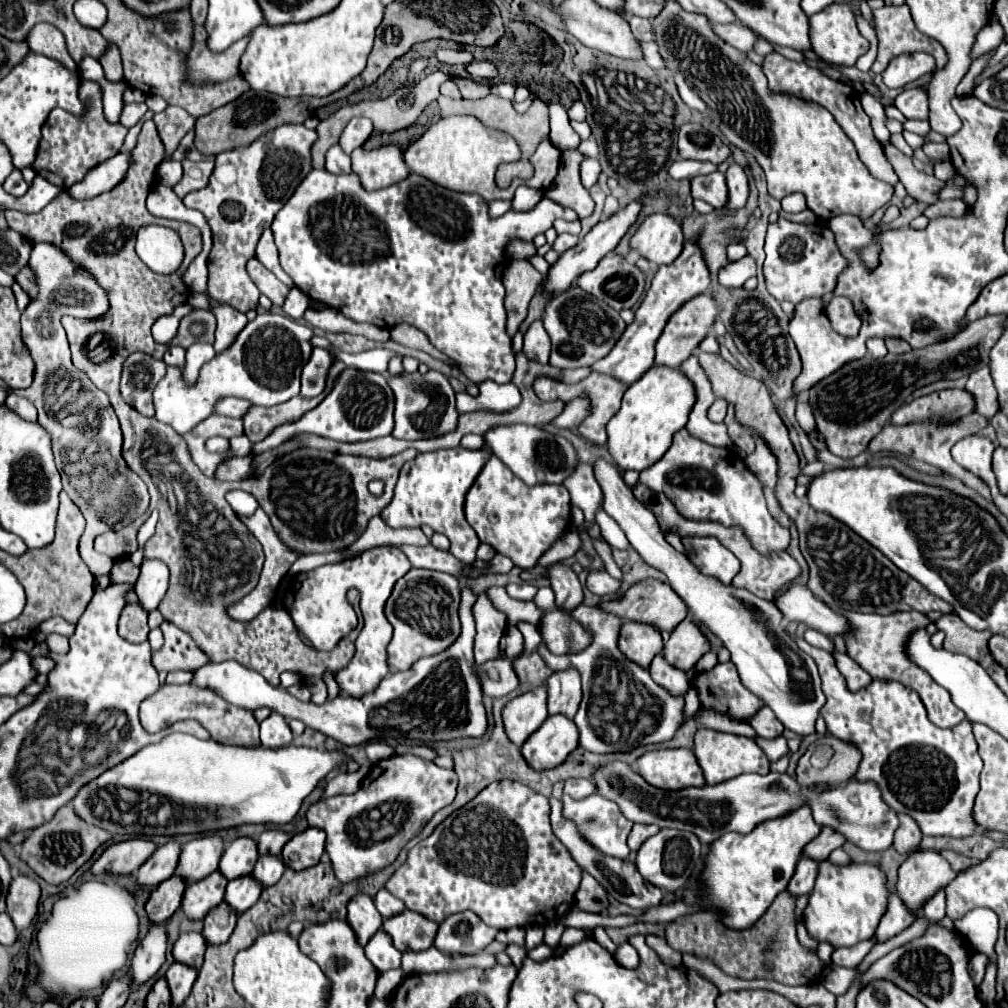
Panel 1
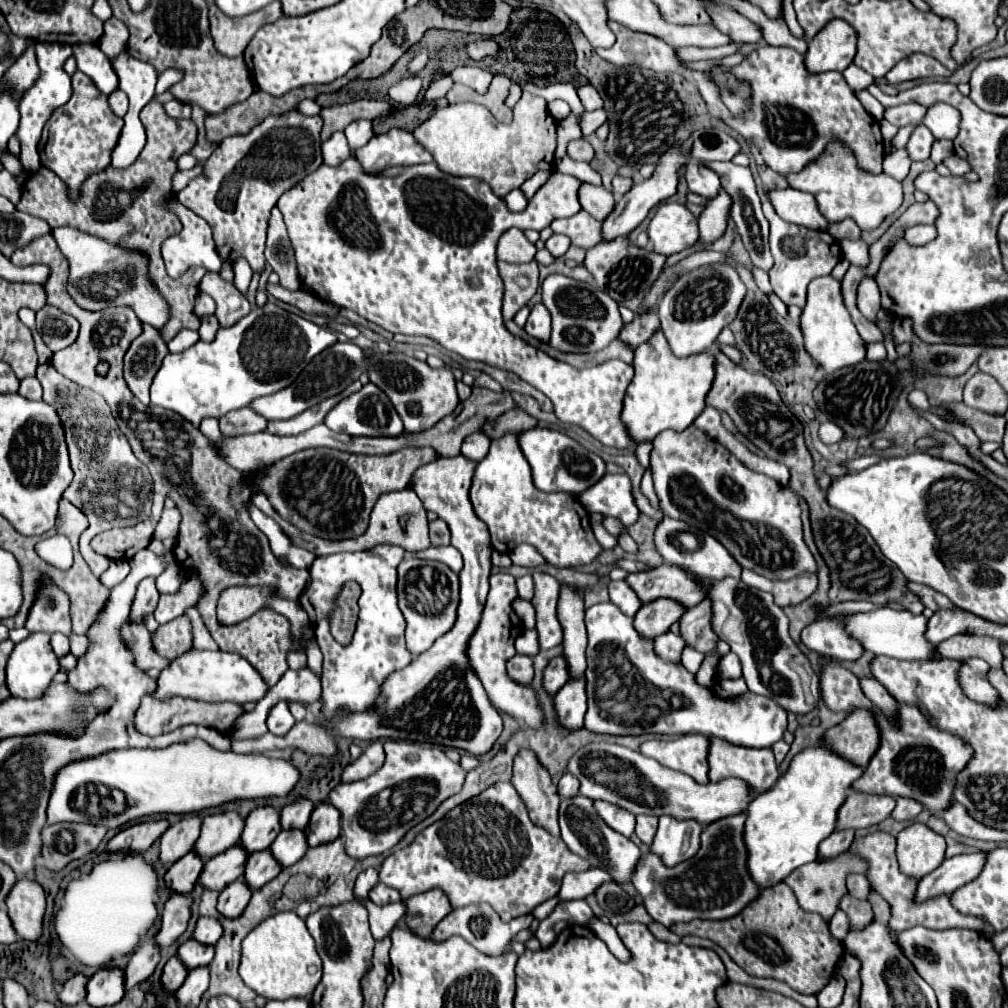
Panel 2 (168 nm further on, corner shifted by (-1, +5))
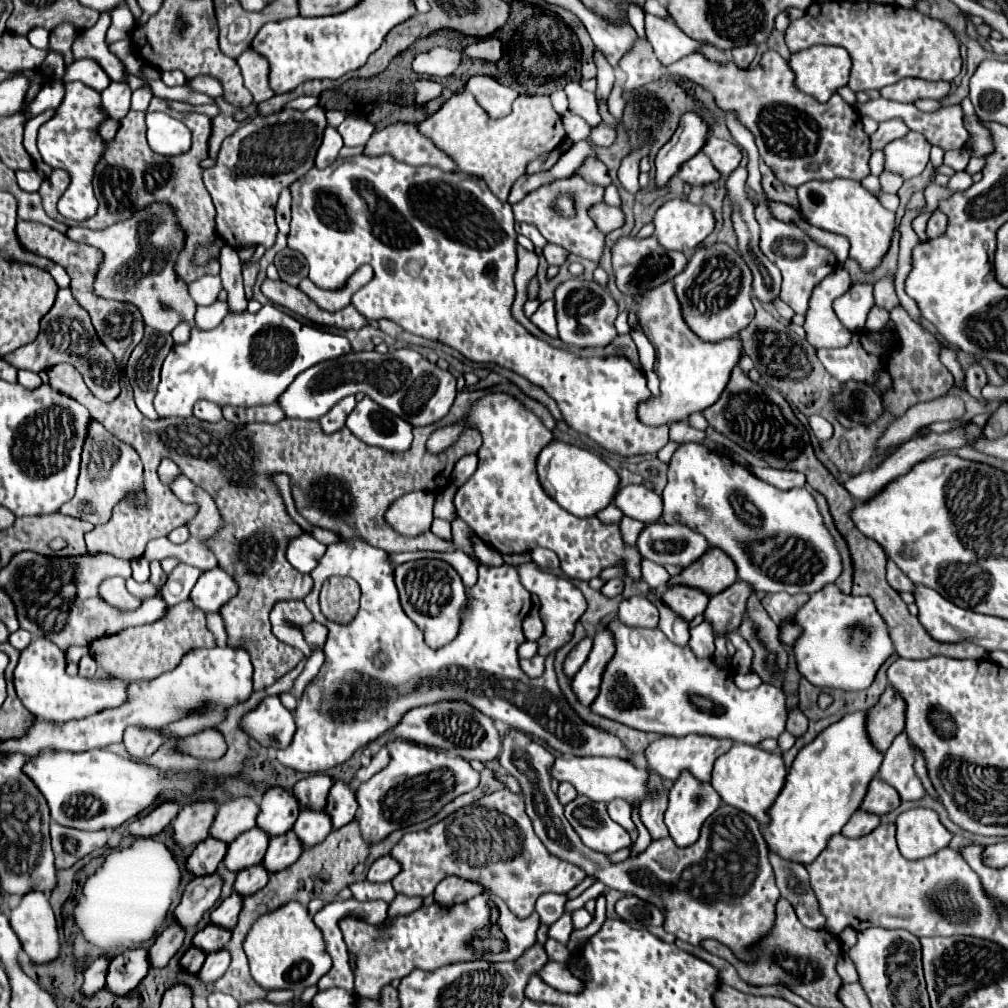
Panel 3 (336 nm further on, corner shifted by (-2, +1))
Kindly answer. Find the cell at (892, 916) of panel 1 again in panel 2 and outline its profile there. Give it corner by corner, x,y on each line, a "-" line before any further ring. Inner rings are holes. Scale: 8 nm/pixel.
986,852
976,854
960,854
954,858
946,858
934,872
926,874
916,892
916,900
932,898
938,894
950,894
958,890
960,886
968,884
972,878
976,878
986,862

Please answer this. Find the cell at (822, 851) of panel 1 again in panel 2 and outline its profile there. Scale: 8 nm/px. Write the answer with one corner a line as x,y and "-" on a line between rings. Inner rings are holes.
848,790
846,802
838,812
836,828
838,830
868,828
888,818
894,806
896,798
888,798
888,794
884,794
884,798
872,798
872,794
860,794
858,790

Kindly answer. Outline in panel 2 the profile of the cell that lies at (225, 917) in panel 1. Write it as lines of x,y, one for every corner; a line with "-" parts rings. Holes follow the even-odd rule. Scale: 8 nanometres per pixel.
234,880
230,882
220,898
218,898
218,910
222,916
226,918
236,918
244,912
244,908
248,906
248,900
252,896
252,890
250,886
244,882
244,880

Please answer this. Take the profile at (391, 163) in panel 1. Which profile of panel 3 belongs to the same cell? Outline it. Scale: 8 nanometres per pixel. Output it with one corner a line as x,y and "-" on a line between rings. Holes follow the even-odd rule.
393,124
385,130
373,132
369,142
365,144
363,154
367,156
383,156
389,154
395,160
401,160
411,166
437,166
445,172
453,172
455,164
443,154
429,138
421,136
415,124

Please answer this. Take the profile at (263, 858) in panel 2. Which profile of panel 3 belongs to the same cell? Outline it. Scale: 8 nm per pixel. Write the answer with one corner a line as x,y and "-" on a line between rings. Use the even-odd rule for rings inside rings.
291,830
285,836
277,836
269,840
269,848
261,864
265,866
265,870
269,870
269,874
275,874
291,866
301,856
301,852
303,852
303,846

